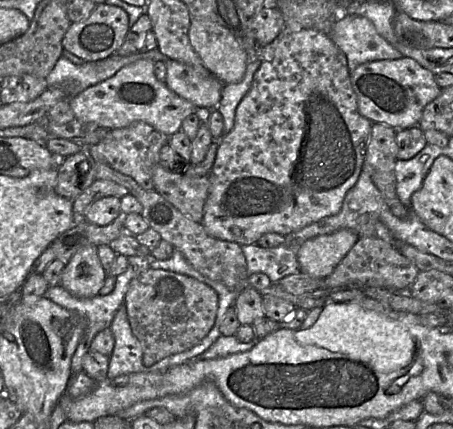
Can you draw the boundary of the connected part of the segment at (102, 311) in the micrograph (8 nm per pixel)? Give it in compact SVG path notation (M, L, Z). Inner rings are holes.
M133 256L128 257L128 265L126 270L116 277L116 283L114 290L107 295L97 295L92 298L78 298L71 295L67 290L65 290L62 286L49 286L46 290L43 297L51 300L52 302L68 309L74 311L84 317L87 321L87 326L85 332L79 342L77 350L75 351L72 357L72 373L78 373L83 371L82 360L83 356L90 350L90 346L96 334L106 328L111 327L111 322L119 310L120 306L124 303L125 295L128 291L129 285L131 281L136 278L138 275L142 274L146 270L150 269L150 256Z

